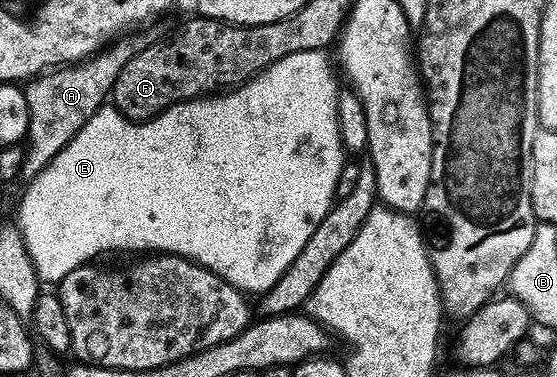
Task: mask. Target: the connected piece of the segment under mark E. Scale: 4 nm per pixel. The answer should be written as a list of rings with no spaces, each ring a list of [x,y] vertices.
[[[325,51],[295,53],[291,57],[279,61],[273,67],[266,67],[260,75],[248,80],[244,85],[230,90],[228,93],[217,93],[212,97],[190,99],[186,102],[178,103],[177,106],[170,107],[168,111],[164,111],[161,115],[158,115],[157,118],[149,120],[148,123],[134,123],[132,119],[126,119],[125,116],[116,109],[102,109],[98,115],[91,117],[91,121],[87,121],[87,125],[83,125],[81,132],[73,138],[71,145],[67,145],[67,149],[63,149],[63,153],[59,153],[59,157],[55,157],[55,161],[51,166],[49,166],[46,171],[41,172],[36,179],[28,184],[29,192],[26,193],[25,200],[21,203],[21,223],[19,223],[19,230],[24,236],[26,249],[29,251],[30,259],[34,263],[34,268],[38,273],[39,279],[46,284],[49,282],[53,283],[53,285],[60,285],[75,269],[97,261],[97,258],[99,258],[104,251],[145,251],[141,253],[164,253],[166,255],[180,255],[183,259],[191,259],[193,262],[199,264],[200,267],[214,271],[219,277],[223,277],[228,283],[235,285],[242,293],[248,293],[250,296],[257,295],[257,297],[261,297],[272,290],[277,282],[288,273],[293,262],[303,253],[304,247],[312,240],[313,234],[319,229],[321,222],[333,211],[335,200],[337,199],[336,185],[339,184],[340,171],[344,169],[347,162],[345,147],[341,144],[341,115],[337,112],[337,79],[333,76],[333,67],[329,64],[327,56],[328,54],[326,54]]]

